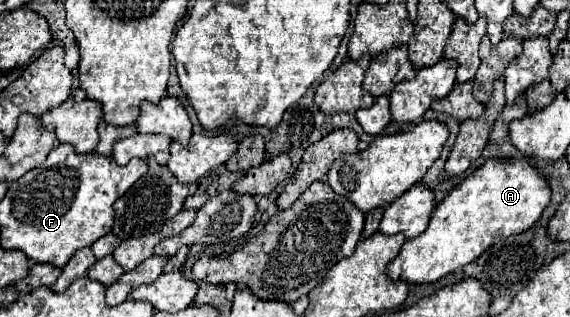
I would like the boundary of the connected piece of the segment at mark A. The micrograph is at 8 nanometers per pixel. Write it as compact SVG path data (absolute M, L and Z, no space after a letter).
M486 160L436 206L428 228L404 242L386 274L390 280L406 280L408 284L432 284L470 264L496 242L528 230L548 202L550 188L528 160Z

